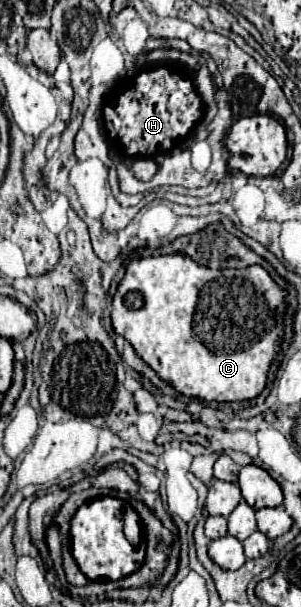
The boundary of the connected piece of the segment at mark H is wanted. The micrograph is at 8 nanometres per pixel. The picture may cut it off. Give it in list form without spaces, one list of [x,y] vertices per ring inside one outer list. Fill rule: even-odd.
[[[165,65],[141,71],[133,85],[121,93],[115,105],[105,113],[105,129],[111,139],[123,145],[131,157],[155,157],[167,153],[179,139],[187,137],[203,115],[203,101],[195,91],[193,79],[181,77]]]

